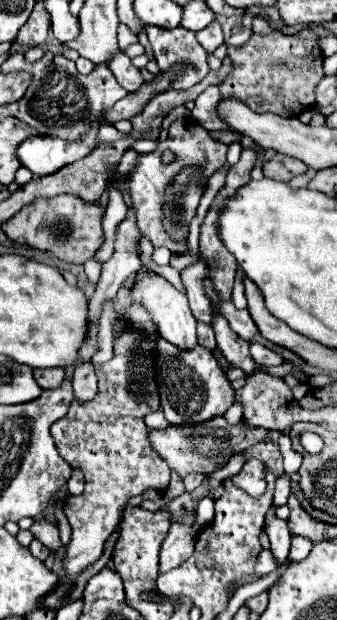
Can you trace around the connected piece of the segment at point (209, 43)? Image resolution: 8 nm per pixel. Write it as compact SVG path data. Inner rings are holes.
M217 22L217 24L211 24L211 26L205 28L205 30L201 30L201 32L197 34L197 40L201 42L201 46L205 48L207 54L213 54L213 52L223 44L223 32L221 32L219 22Z

